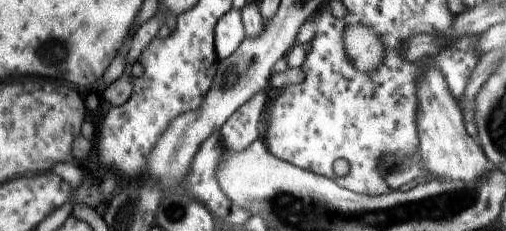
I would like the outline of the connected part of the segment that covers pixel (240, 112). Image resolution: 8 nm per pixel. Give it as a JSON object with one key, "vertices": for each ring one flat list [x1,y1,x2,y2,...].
{"vertices":[[257,93,239,107,220,128,220,138,226,148,240,153,259,138,259,118,265,108,265,93]]}

